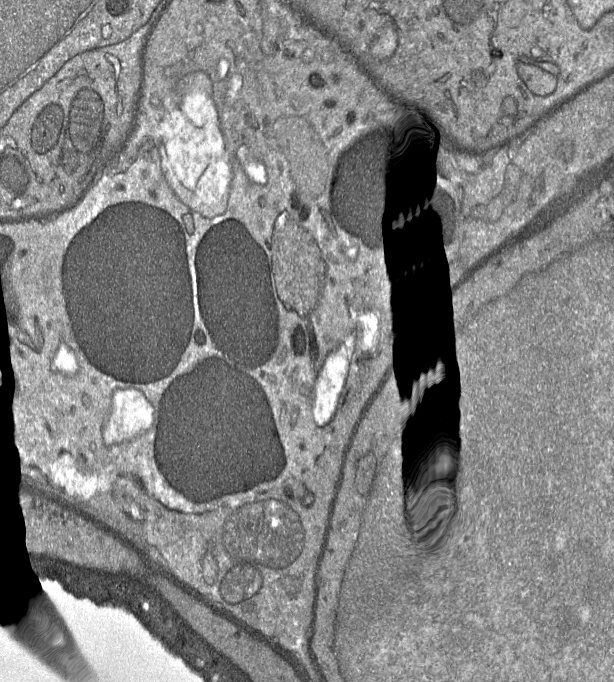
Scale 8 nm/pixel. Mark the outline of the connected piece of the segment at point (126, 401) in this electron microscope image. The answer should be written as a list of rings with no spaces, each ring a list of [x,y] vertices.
[[[116,390],[103,428],[104,442],[112,446],[133,439],[146,431],[152,422],[153,409],[140,391]]]

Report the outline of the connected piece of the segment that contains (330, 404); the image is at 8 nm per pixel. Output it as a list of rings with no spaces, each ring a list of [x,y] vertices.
[[[340,351],[330,354],[320,366],[312,400],[312,416],[317,425],[324,426],[333,418],[349,370],[349,362]]]

